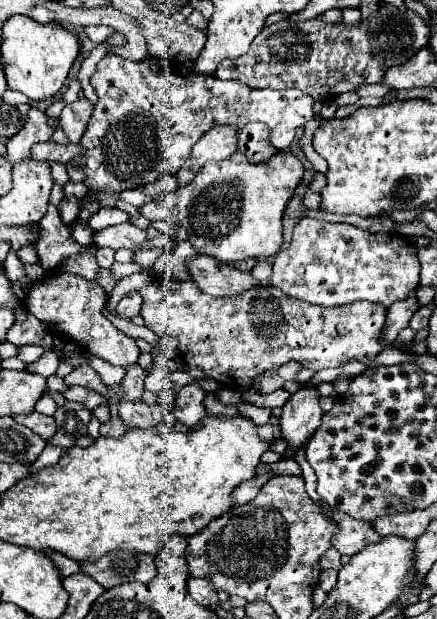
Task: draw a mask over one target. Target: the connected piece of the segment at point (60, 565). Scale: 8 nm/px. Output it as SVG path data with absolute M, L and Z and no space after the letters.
M48 550L48 552L46 552L46 556L54 562L54 566L58 568L58 572L60 572L60 576L62 576L62 578L66 578L68 574L74 574L74 572L80 572L80 570L82 570L78 562L70 560L68 556L58 554L58 552L54 552L54 550Z

